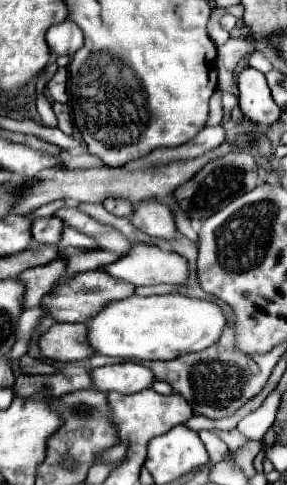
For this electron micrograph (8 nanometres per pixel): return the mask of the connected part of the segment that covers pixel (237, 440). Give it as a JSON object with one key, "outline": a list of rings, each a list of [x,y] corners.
{"outline":[[[236,428],[230,430],[230,432],[216,432],[216,434],[228,444],[230,450],[238,450],[238,448],[242,448],[248,442],[248,438],[244,434],[240,434]]]}

